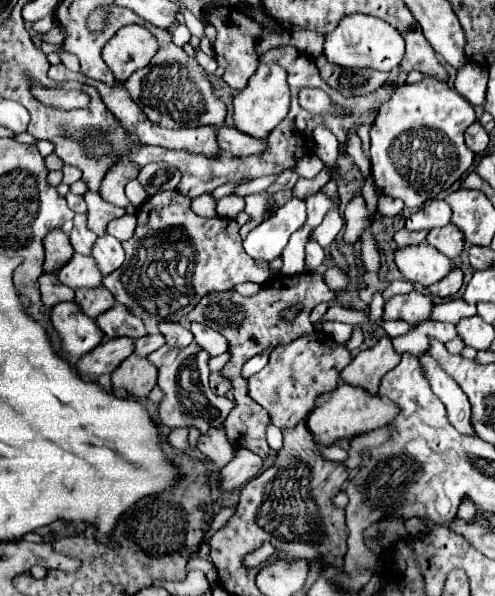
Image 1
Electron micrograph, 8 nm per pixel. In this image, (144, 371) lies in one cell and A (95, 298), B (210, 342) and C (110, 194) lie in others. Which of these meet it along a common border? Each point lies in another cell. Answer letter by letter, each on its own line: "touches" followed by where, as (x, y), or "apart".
A: apart
B: apart
C: apart

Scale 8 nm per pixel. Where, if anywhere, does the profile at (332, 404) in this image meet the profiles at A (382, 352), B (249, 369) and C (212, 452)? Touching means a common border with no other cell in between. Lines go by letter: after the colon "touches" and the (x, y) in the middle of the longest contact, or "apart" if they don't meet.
A: touches (359, 386)
B: apart
C: apart

